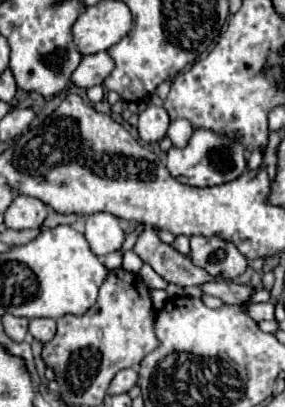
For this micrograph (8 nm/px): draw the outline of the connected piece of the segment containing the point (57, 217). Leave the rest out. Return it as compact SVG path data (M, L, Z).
M50 211L50 213L48 213L48 219L46 219L44 225L42 225L42 229L44 229L44 227L56 227L56 225L60 225L60 223L72 223L72 221L76 221L76 215L60 215L60 213L56 213L56 211Z

